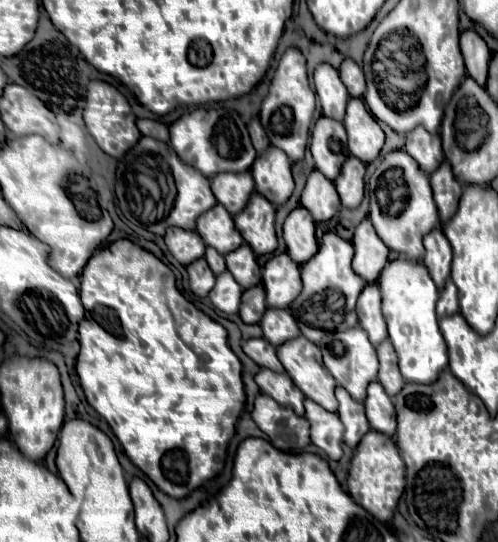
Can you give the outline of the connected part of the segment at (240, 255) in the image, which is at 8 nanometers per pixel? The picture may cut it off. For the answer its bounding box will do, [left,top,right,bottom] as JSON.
[225,243,261,289]

